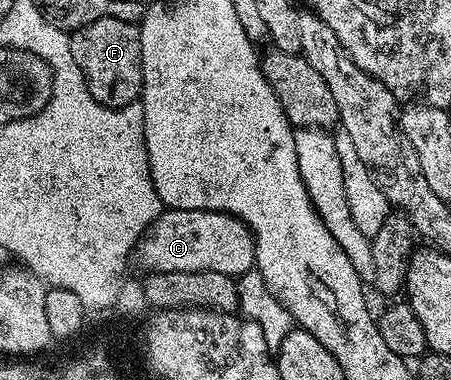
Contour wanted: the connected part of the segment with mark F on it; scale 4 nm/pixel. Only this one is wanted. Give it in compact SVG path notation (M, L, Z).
M103 17L71 30L70 55L74 55L74 63L78 63L78 71L82 71L86 87L98 103L108 109L121 109L141 100L144 92L142 39L137 22Z

